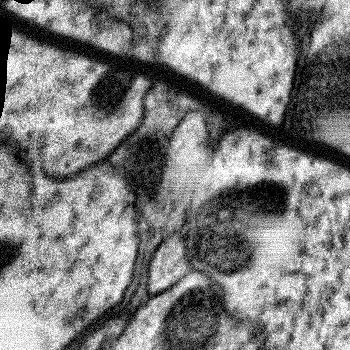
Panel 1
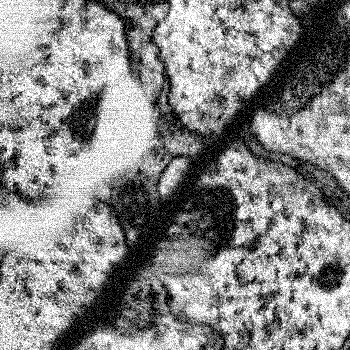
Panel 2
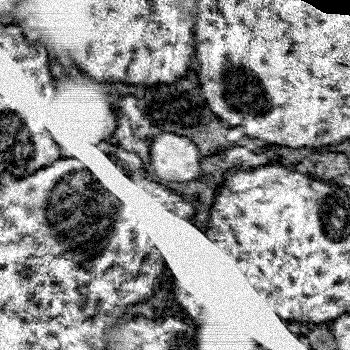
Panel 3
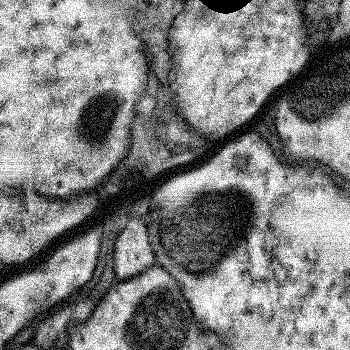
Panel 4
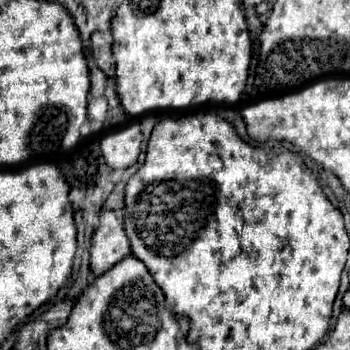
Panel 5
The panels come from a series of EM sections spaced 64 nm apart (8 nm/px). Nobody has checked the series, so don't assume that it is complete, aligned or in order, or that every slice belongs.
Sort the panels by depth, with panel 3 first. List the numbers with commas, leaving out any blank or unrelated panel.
3, 5, 4, 1, 2

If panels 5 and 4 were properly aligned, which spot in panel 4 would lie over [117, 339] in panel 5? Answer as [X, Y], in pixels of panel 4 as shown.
[140, 349]

